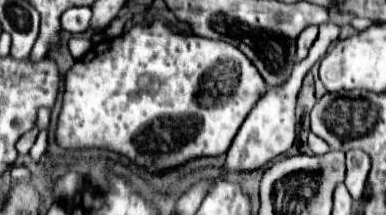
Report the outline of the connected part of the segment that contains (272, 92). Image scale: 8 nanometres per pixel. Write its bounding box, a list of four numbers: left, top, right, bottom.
[225,23,339,173]

